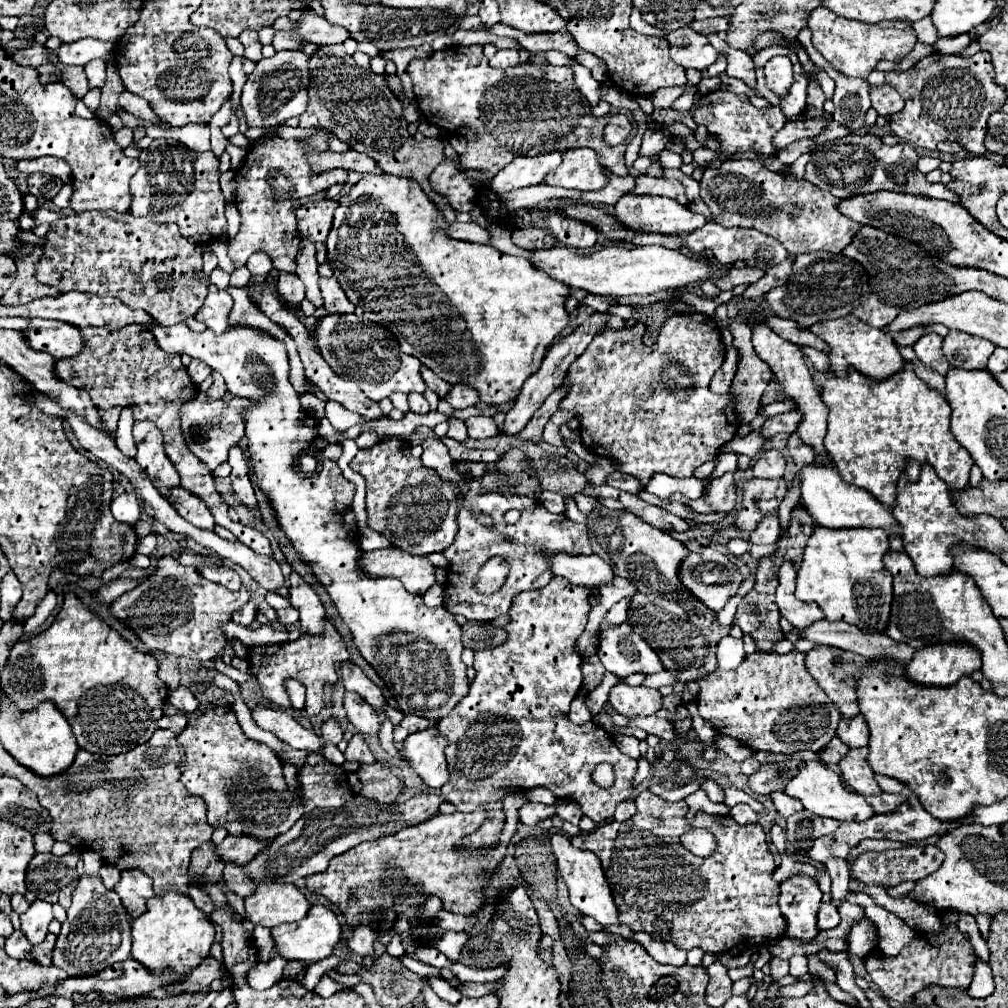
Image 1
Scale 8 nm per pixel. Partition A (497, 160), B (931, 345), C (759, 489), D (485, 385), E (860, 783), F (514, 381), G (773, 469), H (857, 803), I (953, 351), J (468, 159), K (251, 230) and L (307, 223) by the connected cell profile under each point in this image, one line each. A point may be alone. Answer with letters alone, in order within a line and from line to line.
A J
B
C
D F
E
G
H
I
K
L

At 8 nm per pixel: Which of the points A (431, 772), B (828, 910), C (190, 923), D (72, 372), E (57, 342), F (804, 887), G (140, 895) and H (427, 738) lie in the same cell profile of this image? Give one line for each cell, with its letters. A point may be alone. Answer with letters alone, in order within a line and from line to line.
A H
B
C
D
E
F
G

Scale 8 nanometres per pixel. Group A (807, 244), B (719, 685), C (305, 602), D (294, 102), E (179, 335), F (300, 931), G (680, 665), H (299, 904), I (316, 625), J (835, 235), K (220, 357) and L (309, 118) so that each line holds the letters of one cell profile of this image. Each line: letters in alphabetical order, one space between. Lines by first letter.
A J
B
C I
D
E K
F
G
H
L

